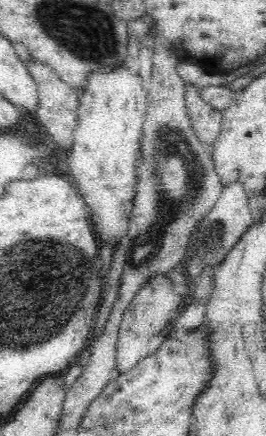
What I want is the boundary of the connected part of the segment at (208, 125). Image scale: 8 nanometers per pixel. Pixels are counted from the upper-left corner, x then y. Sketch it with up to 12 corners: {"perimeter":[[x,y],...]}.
{"perimeter":[[185,83],[185,105],[196,136],[209,149],[221,131],[221,112]]}

